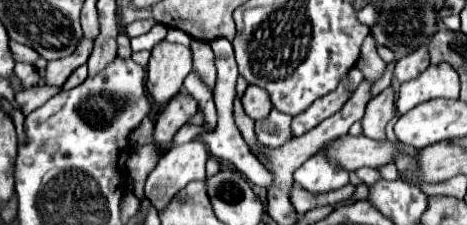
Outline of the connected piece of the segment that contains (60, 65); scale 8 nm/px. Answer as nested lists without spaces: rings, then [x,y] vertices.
[[[82,39],[72,55],[58,61],[50,61],[46,67],[46,85],[62,87],[64,81],[72,75],[72,71],[88,61],[90,51],[92,51],[92,43],[88,39]]]

